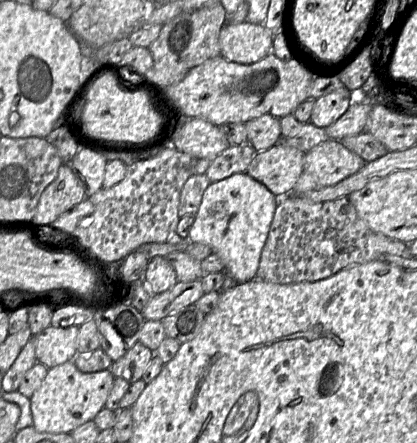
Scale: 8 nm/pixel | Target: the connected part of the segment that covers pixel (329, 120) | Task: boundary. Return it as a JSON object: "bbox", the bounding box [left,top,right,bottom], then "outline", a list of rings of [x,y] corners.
{"bbox":[310,87,351,128],"outline":[[[346,87],[314,100],[310,123],[326,128],[336,122],[351,105],[351,91]]]}

